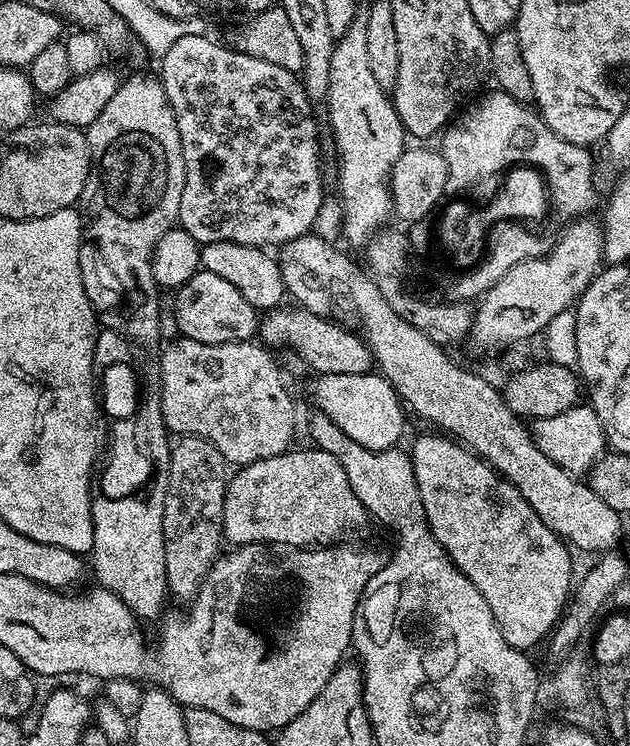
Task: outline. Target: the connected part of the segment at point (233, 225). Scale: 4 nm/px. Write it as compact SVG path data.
M193 34L174 42L170 50L159 61L158 75L166 90L168 105L174 110L174 118L178 126L178 134L182 142L182 162L184 163L184 185L182 186L182 202L180 203L179 227L190 234L199 244L210 242L242 242L242 246L254 246L267 249L268 244L283 246L294 238L309 235L313 231L312 223L320 216L320 207L324 204L324 180L320 177L321 137L316 136L316 116L312 113L313 101L304 93L301 77L290 70L282 70L282 66L274 66L274 62L262 62L262 58L254 58L250 54L242 54L227 43L215 44L201 34Z

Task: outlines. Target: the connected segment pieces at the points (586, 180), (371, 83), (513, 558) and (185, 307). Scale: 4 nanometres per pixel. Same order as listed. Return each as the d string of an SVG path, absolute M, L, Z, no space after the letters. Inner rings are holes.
M499 90L491 91L486 93L477 104L469 103L443 129L444 141L438 145L438 151L446 162L447 191L449 193L460 192L463 188L474 187L479 180L490 179L495 172L503 173L515 165L531 165L533 168L539 169L547 180L551 203L554 205L555 211L557 208L560 212L576 212L572 214L587 213L584 211L596 200L596 188L592 185L592 156L588 153L591 151L583 144L566 142L566 138L558 138L558 134L554 134L554 130L550 130L550 126L546 126L539 111L533 110L527 103L510 98L510 94Z
M363 14L356 15L354 22L350 22L348 29L342 33L332 45L332 53L330 54L330 86L328 87L326 107L328 107L328 124L332 127L330 139L332 143L336 145L334 160L335 163L340 163L340 208L344 211L344 236L350 243L363 246L368 243L368 239L371 238L379 228L385 227L385 225L391 221L388 219L393 219L392 190L388 187L388 177L392 175L394 162L404 153L406 147L406 133L402 122L398 118L396 108L392 104L391 95L389 95L384 88L378 86L378 82L374 79L374 73L370 70L370 57L366 55L366 18Z
M435 435L420 436L410 447L428 529L444 547L454 566L458 566L458 570L462 570L462 574L474 582L482 598L486 598L502 630L502 638L506 638L510 646L532 650L540 639L541 643L555 628L573 591L574 567L569 545L558 534L554 534L554 530L550 530L550 526L546 526L538 514L534 514L530 502L518 494L509 480L489 466L487 460L447 435Z
M206 271L193 274L182 287L175 289L176 328L181 337L194 342L225 344L252 340L258 332L258 310L230 286L230 282Z

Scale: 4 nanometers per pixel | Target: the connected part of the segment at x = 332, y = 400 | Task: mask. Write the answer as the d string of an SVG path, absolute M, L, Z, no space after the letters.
M375 371L366 374L317 375L312 384L312 400L326 418L330 418L347 437L372 451L397 447L404 432L405 405L394 386Z

